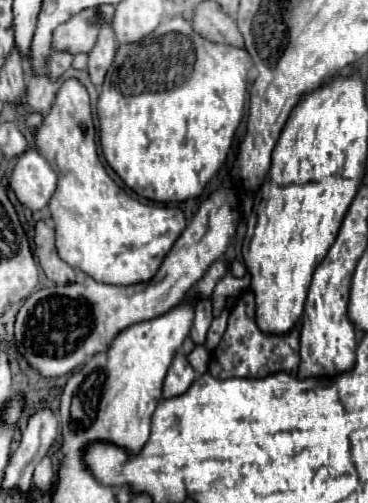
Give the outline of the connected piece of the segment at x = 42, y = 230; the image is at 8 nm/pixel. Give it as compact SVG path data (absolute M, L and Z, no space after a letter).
M42 221L36 223L36 253L38 253L38 263L50 281L60 285L76 281L74 269L68 263L64 263L56 253L54 227Z

